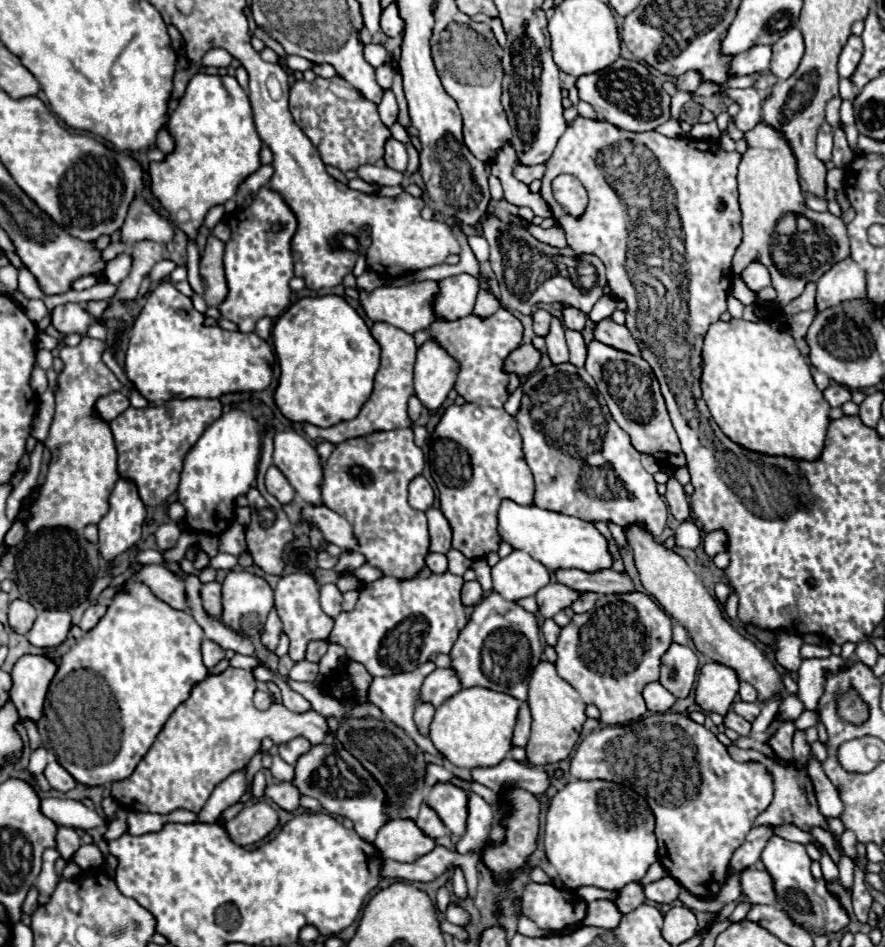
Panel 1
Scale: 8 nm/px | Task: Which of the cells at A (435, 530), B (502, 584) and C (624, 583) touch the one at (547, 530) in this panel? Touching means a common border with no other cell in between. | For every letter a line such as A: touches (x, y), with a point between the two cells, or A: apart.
A: apart
B: touches (533, 558)
C: touches (582, 569)

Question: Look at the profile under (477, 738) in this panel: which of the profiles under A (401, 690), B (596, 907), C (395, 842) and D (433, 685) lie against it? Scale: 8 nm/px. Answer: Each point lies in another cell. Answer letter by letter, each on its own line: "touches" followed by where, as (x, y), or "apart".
A: touches (433, 744)
B: apart
C: apart
D: touches (448, 698)

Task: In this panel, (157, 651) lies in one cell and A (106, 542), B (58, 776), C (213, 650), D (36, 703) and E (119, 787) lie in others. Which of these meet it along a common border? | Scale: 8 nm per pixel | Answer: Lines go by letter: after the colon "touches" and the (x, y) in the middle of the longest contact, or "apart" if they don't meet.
A: apart
B: touches (68, 772)
C: touches (201, 657)
D: touches (55, 673)
E: touches (160, 732)

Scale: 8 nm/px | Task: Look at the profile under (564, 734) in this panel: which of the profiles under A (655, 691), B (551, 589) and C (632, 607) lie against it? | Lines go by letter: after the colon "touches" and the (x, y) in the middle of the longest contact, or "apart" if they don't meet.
A: apart
B: apart
C: touches (569, 683)

